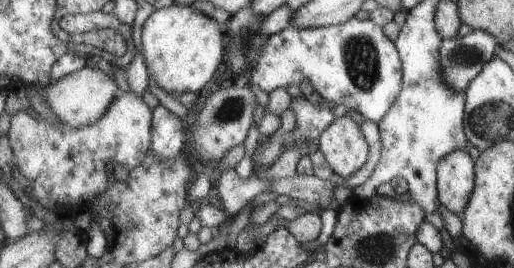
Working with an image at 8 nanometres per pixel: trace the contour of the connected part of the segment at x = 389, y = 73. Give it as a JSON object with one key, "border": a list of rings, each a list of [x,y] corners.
{"border":[[[356,16],[350,17],[344,23],[329,26],[297,28],[290,23],[267,39],[261,57],[247,75],[246,82],[269,94],[277,88],[285,89],[292,84],[298,86],[306,80],[313,87],[314,96],[329,106],[342,104],[353,114],[378,123],[391,109],[400,91],[401,59],[398,59],[397,47],[394,44],[372,20],[360,21]]]}

